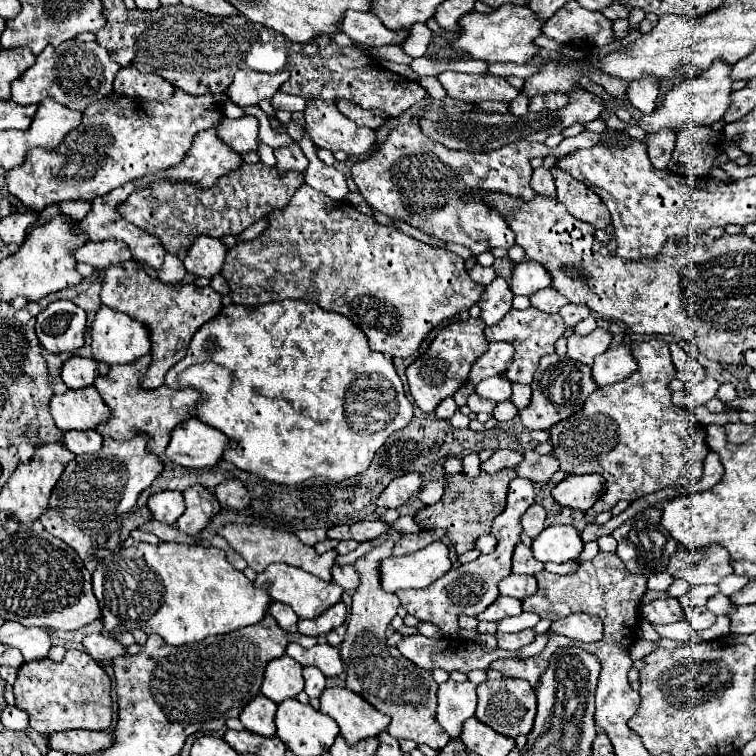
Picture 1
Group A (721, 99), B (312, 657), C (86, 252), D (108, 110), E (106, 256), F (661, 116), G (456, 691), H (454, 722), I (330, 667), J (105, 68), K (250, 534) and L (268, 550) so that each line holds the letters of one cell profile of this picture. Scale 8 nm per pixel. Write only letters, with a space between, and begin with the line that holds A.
A F
B I
C E
D
G H
J
K L

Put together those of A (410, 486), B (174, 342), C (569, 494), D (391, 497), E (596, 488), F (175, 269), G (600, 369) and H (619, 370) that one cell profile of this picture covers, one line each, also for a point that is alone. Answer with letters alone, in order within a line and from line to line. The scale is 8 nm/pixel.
A D
B
C E
F
G H

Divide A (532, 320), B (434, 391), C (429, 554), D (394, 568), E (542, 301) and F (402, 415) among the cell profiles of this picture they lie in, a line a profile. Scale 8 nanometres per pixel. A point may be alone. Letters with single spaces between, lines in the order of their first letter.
A
B
C D
E
F

